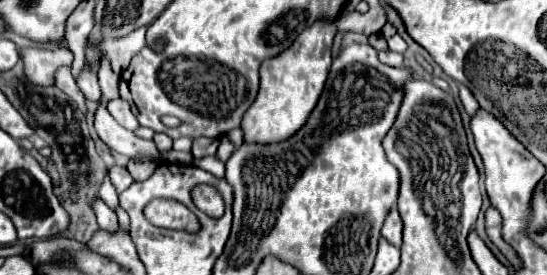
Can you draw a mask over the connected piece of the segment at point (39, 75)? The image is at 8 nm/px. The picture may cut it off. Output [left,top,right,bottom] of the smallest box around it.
[21,47,73,85]

